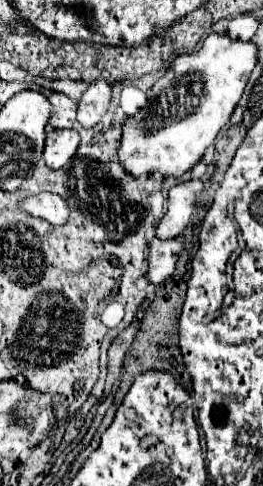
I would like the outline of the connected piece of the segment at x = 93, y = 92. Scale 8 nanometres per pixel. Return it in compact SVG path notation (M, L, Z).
M96 81L90 83L90 87L82 93L78 101L76 121L82 127L94 127L106 113L108 103L110 103L110 85L96 85Z

